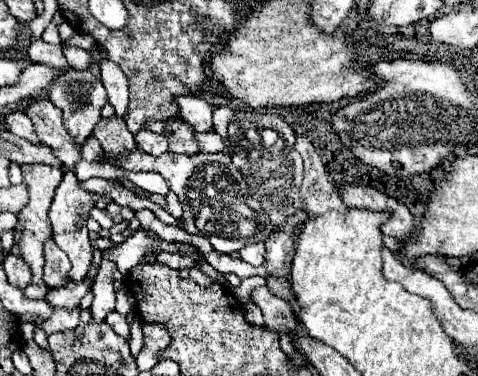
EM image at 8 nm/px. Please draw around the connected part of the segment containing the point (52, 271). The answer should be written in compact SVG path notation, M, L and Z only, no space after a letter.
M54 242L44 244L44 282L48 288L62 288L68 284L68 272L72 268L69 258Z

